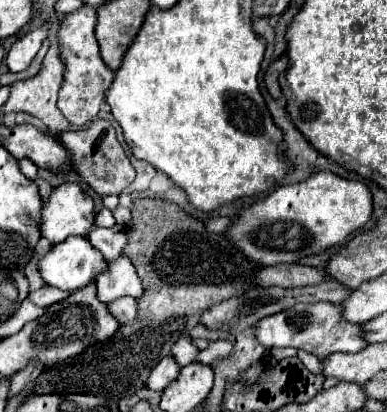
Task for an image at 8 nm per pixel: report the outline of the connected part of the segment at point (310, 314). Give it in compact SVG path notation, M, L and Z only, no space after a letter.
M297 303L295 307L289 307L285 311L279 311L275 315L261 319L255 325L253 335L267 349L295 347L295 349L303 349L311 355L317 355L321 359L325 359L325 355L331 355L337 351L355 353L367 345L363 341L361 327L355 323L345 323L341 319L341 311L335 303Z

